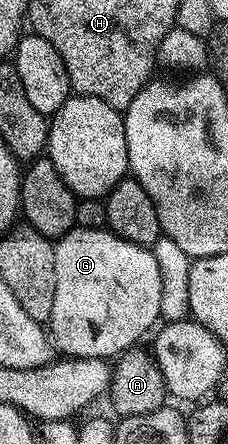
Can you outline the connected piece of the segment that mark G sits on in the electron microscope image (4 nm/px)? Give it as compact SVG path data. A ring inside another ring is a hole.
M78 226L56 240L53 248L55 305L47 331L62 356L109 361L138 346L140 339L158 326L161 282L150 248L135 245L108 229Z

